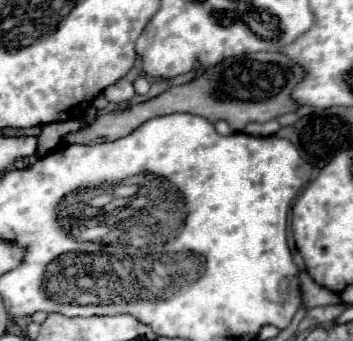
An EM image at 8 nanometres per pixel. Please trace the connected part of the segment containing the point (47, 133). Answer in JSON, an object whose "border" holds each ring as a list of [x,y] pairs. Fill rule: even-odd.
{"border":[[[83,117],[43,125],[41,133],[39,133],[39,149],[37,149],[37,153],[39,155],[47,155],[49,151],[53,151],[55,147],[61,145],[61,141],[63,141],[65,135],[79,131],[81,127],[83,127]]]}

